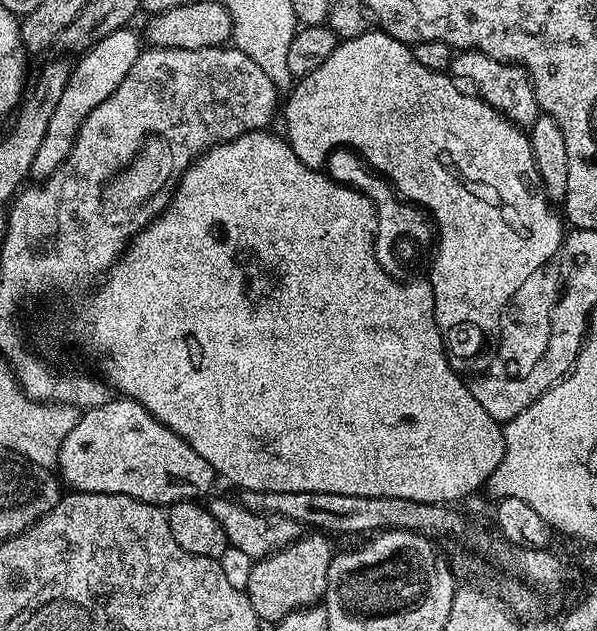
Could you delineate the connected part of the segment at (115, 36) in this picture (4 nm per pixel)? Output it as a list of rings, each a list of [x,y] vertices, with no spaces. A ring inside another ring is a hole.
[[[132,28],[115,30],[107,34],[102,40],[93,42],[92,46],[79,55],[80,58],[69,69],[66,88],[62,88],[62,100],[58,100],[58,108],[54,108],[54,116],[46,124],[46,136],[42,136],[42,145],[38,148],[38,153],[34,156],[31,177],[36,180],[43,180],[65,160],[67,160],[82,124],[102,100],[106,100],[126,80],[126,72],[134,68],[134,60],[138,60],[142,49],[142,38],[136,34]]]

